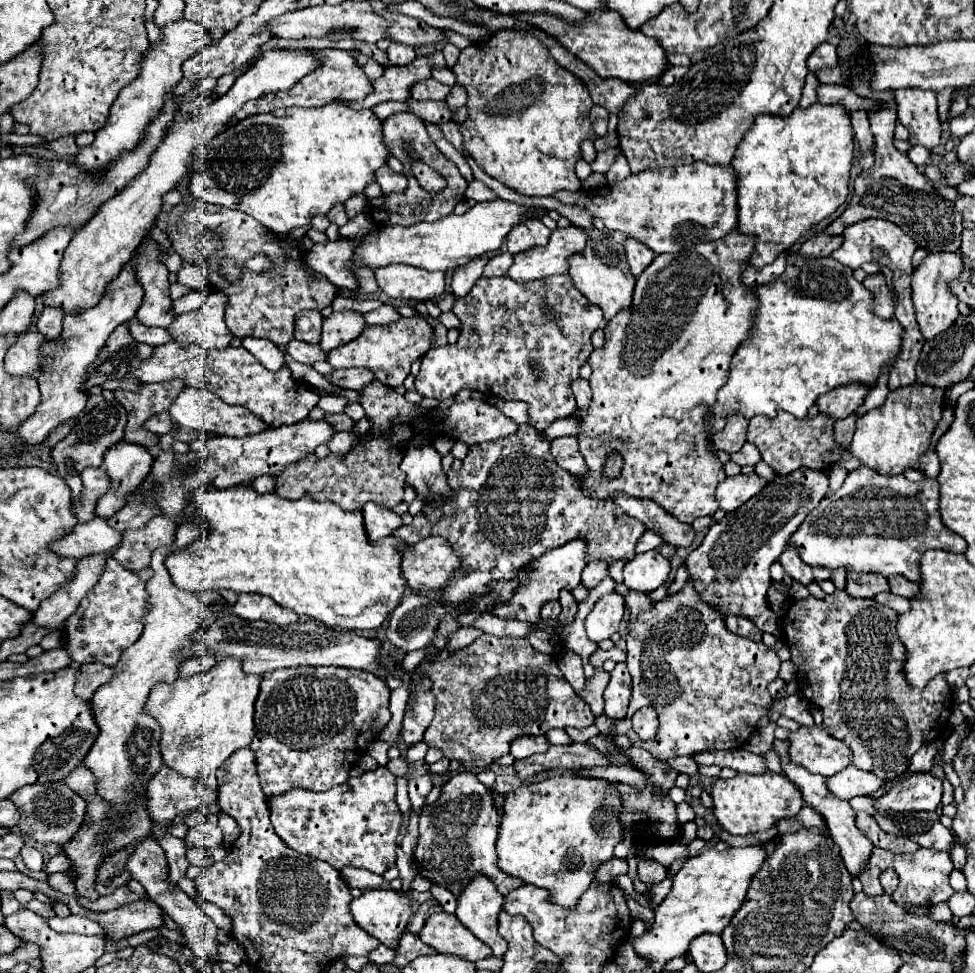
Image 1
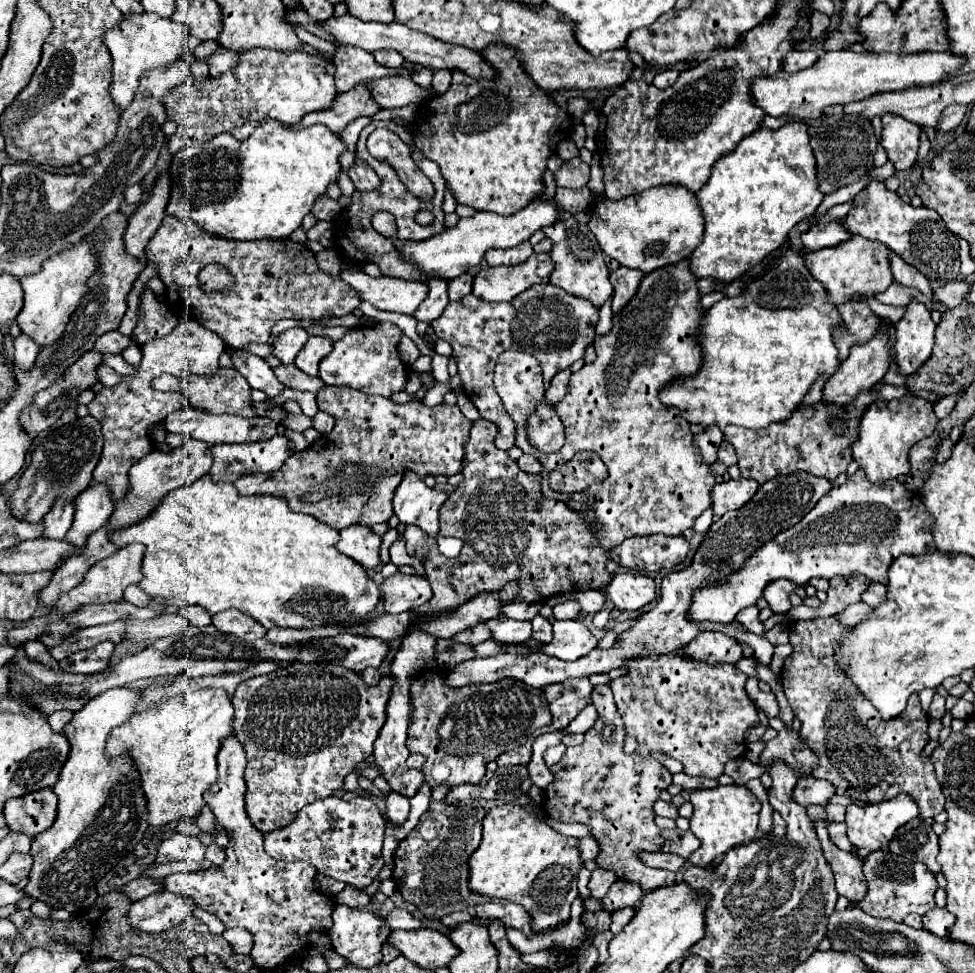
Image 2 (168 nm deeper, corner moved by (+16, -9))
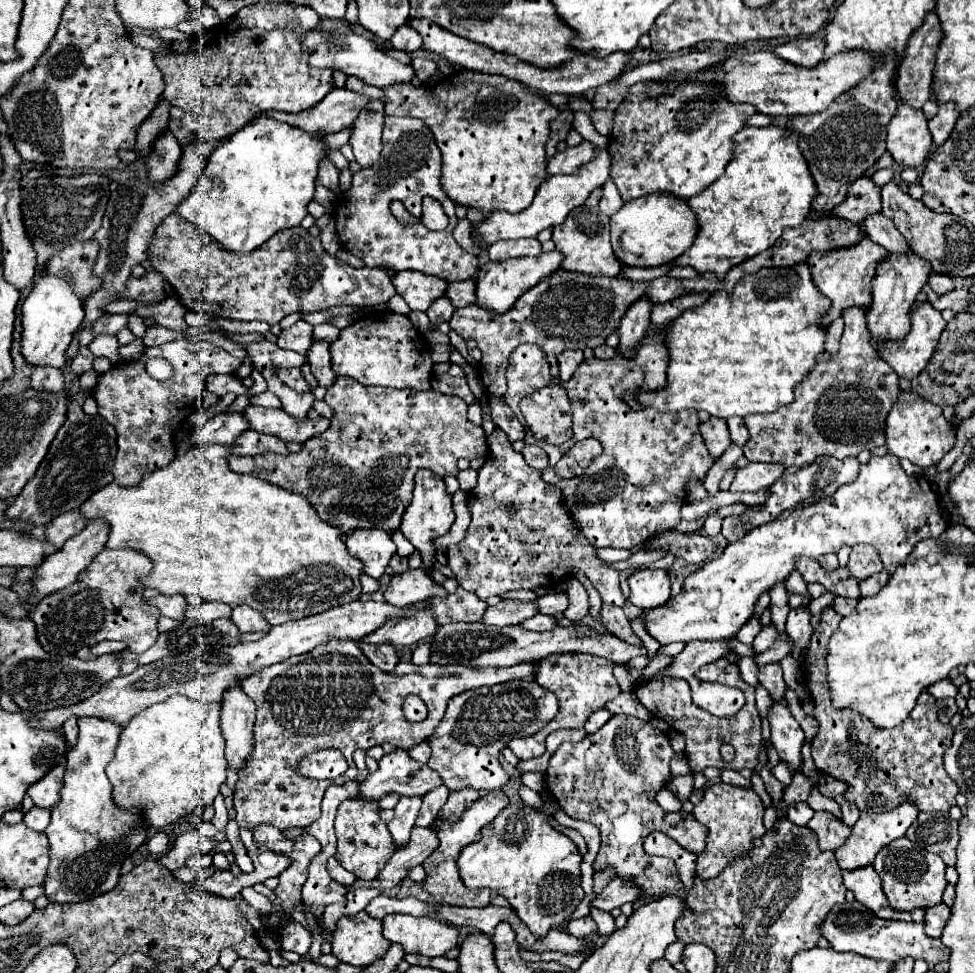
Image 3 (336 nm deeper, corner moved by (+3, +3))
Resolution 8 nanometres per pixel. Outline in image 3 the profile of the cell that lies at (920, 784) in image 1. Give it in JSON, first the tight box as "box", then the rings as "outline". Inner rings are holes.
{"box":[835,803,917,871],"outline":[[[901,803],[899,807],[895,807],[889,813],[881,813],[881,815],[861,815],[859,821],[853,825],[851,837],[835,851],[837,855],[837,863],[843,871],[855,871],[861,867],[867,867],[873,863],[873,859],[877,857],[877,853],[889,845],[891,841],[899,839],[905,835],[905,831],[909,829],[909,825],[917,819],[917,807],[913,807],[913,803]]]}

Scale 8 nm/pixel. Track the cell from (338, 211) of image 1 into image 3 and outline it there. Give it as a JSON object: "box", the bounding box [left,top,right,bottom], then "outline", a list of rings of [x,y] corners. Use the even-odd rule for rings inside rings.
{"box":[317,157,339,191],"outline":[[[329,157],[321,159],[317,179],[319,179],[327,189],[331,189],[331,191],[339,189],[339,171],[337,171],[337,167],[331,163],[331,159],[329,159]]]}

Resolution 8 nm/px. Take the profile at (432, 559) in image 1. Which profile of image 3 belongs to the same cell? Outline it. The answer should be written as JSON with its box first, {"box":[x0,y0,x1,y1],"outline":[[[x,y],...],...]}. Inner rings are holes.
{"box":[385,569,447,607],"outline":[[[413,569],[403,575],[395,575],[385,591],[385,601],[393,607],[407,607],[429,599],[429,595],[447,595],[447,591],[435,583],[425,571]]]}

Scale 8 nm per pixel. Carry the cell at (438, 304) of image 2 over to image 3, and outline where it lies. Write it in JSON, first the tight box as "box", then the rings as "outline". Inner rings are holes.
{"box":[427,297,453,329],"outline":[[[441,297],[437,303],[433,303],[427,311],[429,315],[429,321],[431,321],[431,329],[437,329],[437,323],[443,323],[443,321],[449,321],[451,315],[453,315],[453,305],[447,297]]]}

